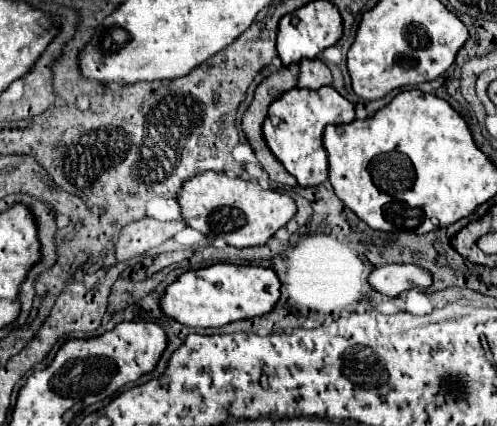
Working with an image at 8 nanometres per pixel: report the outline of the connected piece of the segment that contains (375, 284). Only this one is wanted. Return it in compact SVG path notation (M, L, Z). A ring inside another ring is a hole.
M389 263L371 271L369 285L377 293L395 299L409 289L421 289L421 291L429 289L433 285L433 275L431 271L413 263L401 263L401 265Z

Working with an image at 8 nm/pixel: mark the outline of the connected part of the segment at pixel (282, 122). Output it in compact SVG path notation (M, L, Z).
M321 87L317 91L291 89L285 97L279 97L267 113L263 123L263 135L273 151L273 155L283 163L283 167L297 179L301 187L315 187L327 181L329 165L323 147L323 131L331 123L353 123L355 107L341 97L333 87Z

